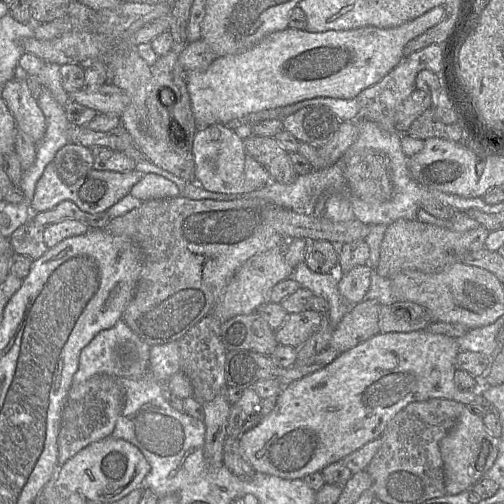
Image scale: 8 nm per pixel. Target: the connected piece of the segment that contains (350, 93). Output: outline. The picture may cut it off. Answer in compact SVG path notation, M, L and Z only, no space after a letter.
M440 5L415 19L391 28L364 26L311 33L288 27L274 32L245 51L217 57L203 72L186 75L186 87L195 123L198 129L214 124L235 125L248 114L289 106L307 99L355 98L362 90L379 82L396 67L403 59L403 48L406 43L436 25L443 15L444 7Z

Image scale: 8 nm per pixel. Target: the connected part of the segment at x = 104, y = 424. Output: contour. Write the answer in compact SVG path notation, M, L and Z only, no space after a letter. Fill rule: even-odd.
M95 375L70 387L62 409L58 433L58 464L62 466L87 445L112 434L124 403L124 393L118 380L108 375Z

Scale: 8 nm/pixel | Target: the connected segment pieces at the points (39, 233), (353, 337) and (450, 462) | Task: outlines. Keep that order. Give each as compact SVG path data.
M30 221L19 227L9 239L13 252L33 261L42 257L49 249L43 239L45 227Z
M364 299L352 306L333 329L329 347L342 353L380 333L381 306L379 302L370 299Z
M465 405L455 426L439 443L443 461L444 485L447 495L459 494L481 480L494 464L499 449L499 439L491 436L482 417L474 415Z

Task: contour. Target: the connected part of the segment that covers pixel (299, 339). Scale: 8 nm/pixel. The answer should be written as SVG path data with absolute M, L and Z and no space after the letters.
M305 310L287 315L284 323L275 331L278 344L298 349L316 332L327 314Z

